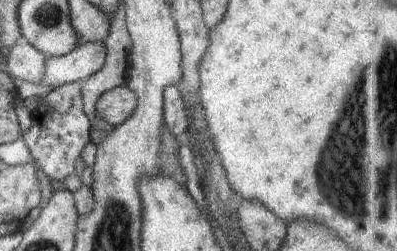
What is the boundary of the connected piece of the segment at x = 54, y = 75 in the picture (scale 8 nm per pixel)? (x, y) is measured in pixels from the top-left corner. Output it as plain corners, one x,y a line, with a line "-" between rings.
97,42
80,45
59,57
47,57
44,81
39,85
58,88
71,82
81,83
104,66
107,51
107,43

